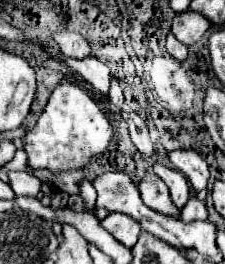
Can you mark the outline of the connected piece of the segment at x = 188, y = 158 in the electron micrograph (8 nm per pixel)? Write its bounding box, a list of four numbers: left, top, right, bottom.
[169,149,209,191]

